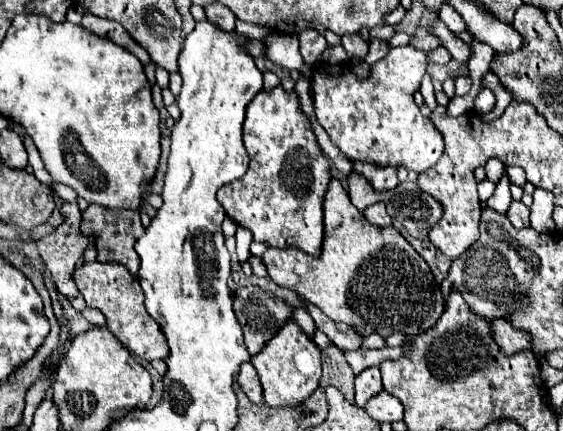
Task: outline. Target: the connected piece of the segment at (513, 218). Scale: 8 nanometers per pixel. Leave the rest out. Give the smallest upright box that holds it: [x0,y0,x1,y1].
[506,202,530,230]

